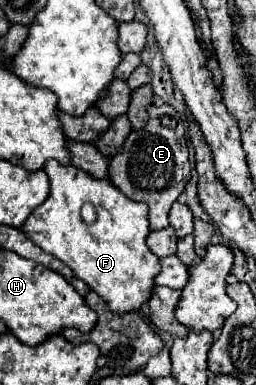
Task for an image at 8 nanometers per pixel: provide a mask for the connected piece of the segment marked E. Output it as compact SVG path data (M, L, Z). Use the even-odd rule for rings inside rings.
M150 105L150 119L142 131L132 131L124 143L124 151L110 159L110 181L130 199L144 201L150 207L150 229L166 229L170 225L168 213L172 203L180 197L184 187L190 181L190 163L188 163L188 143L184 121L170 105ZM168 115L176 121L176 127L170 129L162 125L162 117Z

